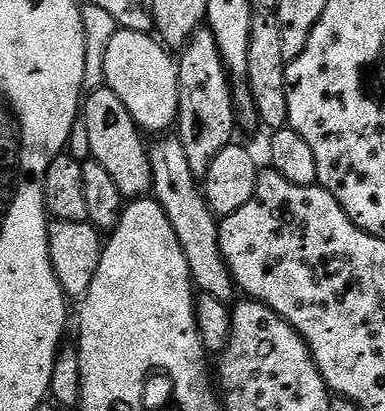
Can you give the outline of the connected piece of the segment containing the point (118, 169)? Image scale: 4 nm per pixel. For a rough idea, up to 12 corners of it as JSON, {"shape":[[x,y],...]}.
{"shape":[[112,90],[82,99],[91,158],[123,199],[148,197],[148,143]]}

